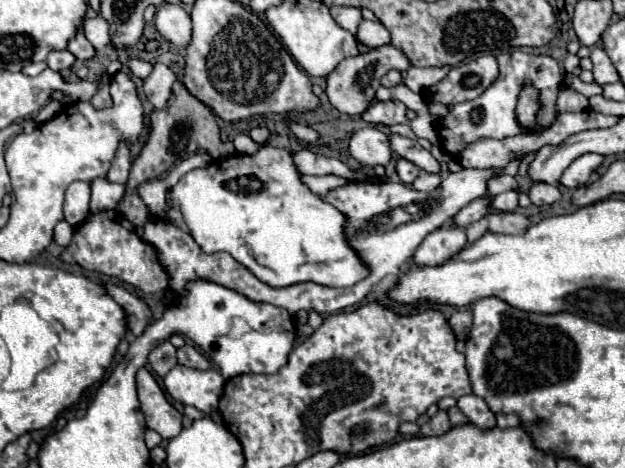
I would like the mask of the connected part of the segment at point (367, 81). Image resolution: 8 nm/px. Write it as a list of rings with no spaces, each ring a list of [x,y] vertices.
[[[392,43],[388,45],[380,45],[376,49],[370,49],[366,53],[360,53],[356,57],[348,57],[344,61],[340,61],[340,65],[336,65],[336,69],[326,77],[328,85],[326,85],[326,93],[330,103],[340,109],[340,113],[348,113],[348,115],[360,115],[368,109],[368,105],[374,101],[374,93],[380,87],[380,79],[392,71],[406,71],[410,67],[408,57],[404,55],[402,49],[396,49]]]

